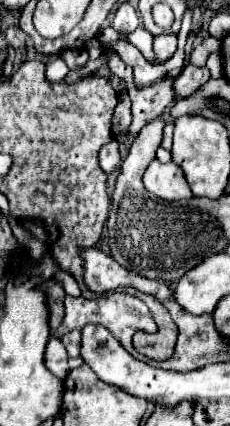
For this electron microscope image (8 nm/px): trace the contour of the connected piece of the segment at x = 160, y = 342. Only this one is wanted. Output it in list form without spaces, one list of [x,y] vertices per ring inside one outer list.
[[[117,288],[119,291],[128,292],[128,294],[134,294],[138,298],[142,298],[156,324],[158,324],[158,332],[156,334],[144,334],[144,332],[138,332],[134,336],[134,348],[146,356],[146,358],[152,358],[152,360],[168,360],[174,352],[174,344],[176,344],[176,336],[178,336],[178,328],[174,324],[174,320],[170,318],[170,312],[166,310],[164,304],[160,304],[154,296],[148,296],[136,288]]]

